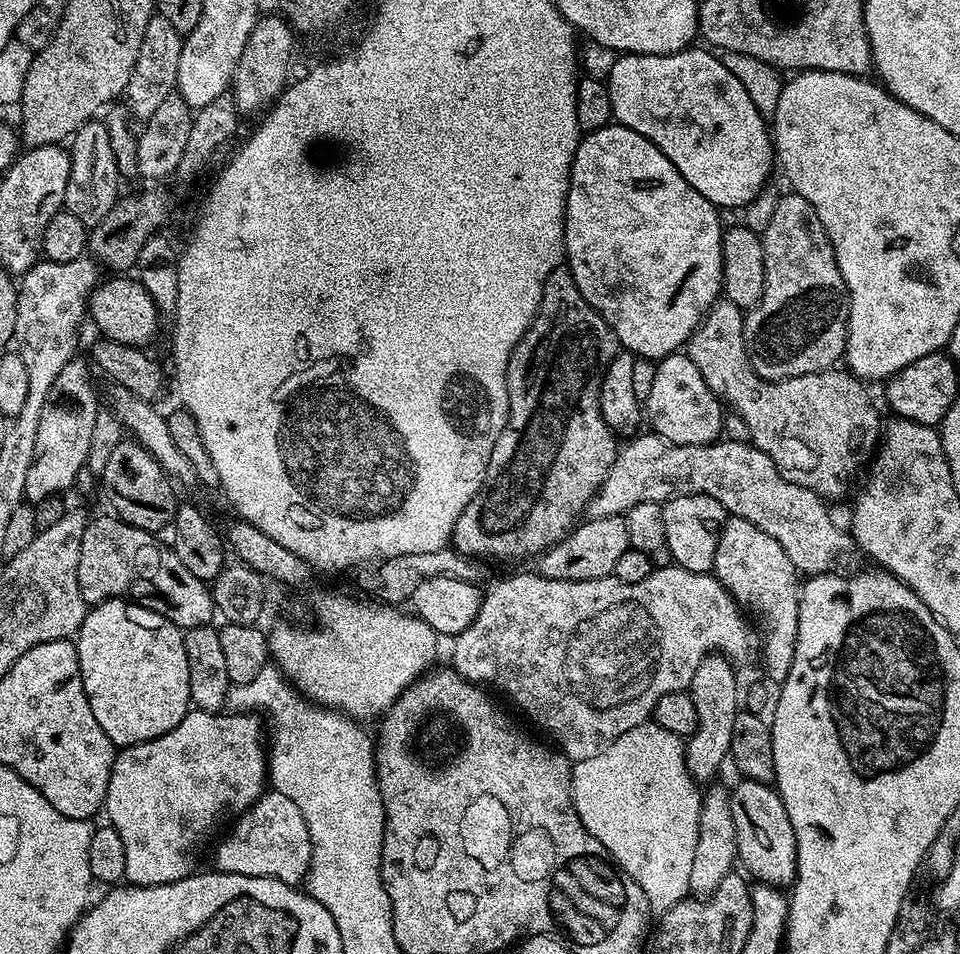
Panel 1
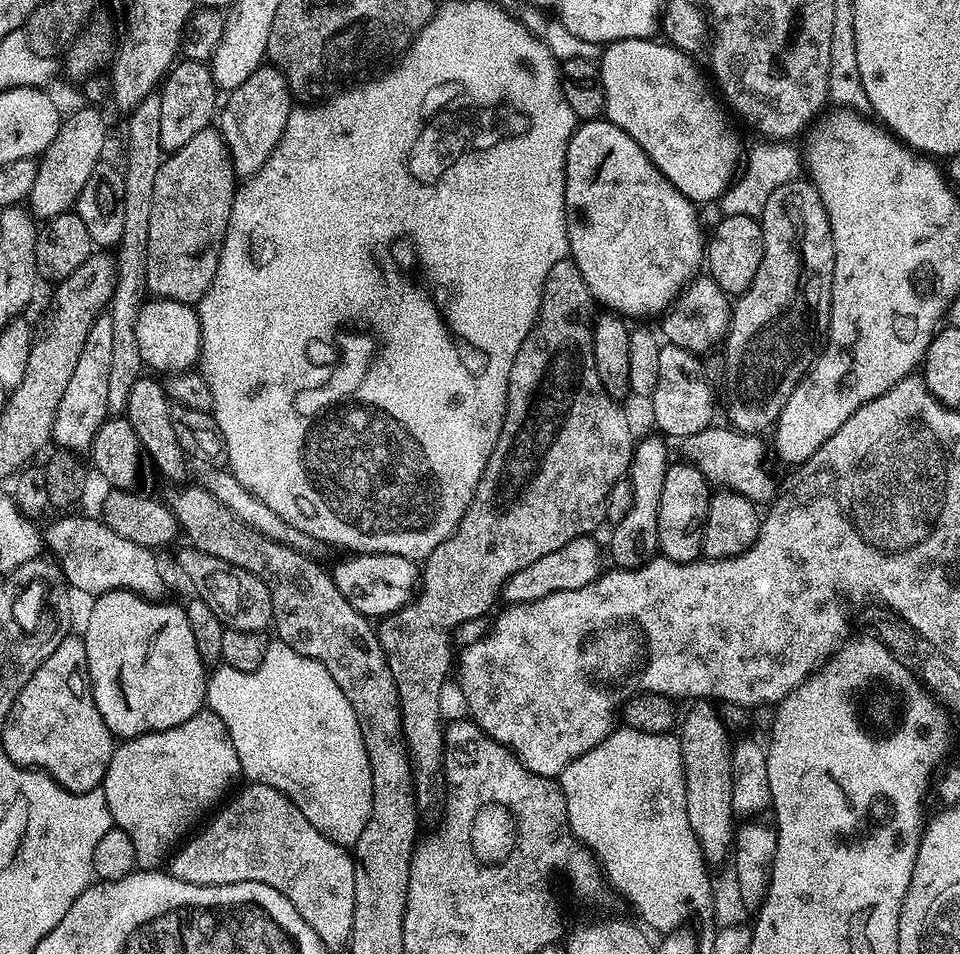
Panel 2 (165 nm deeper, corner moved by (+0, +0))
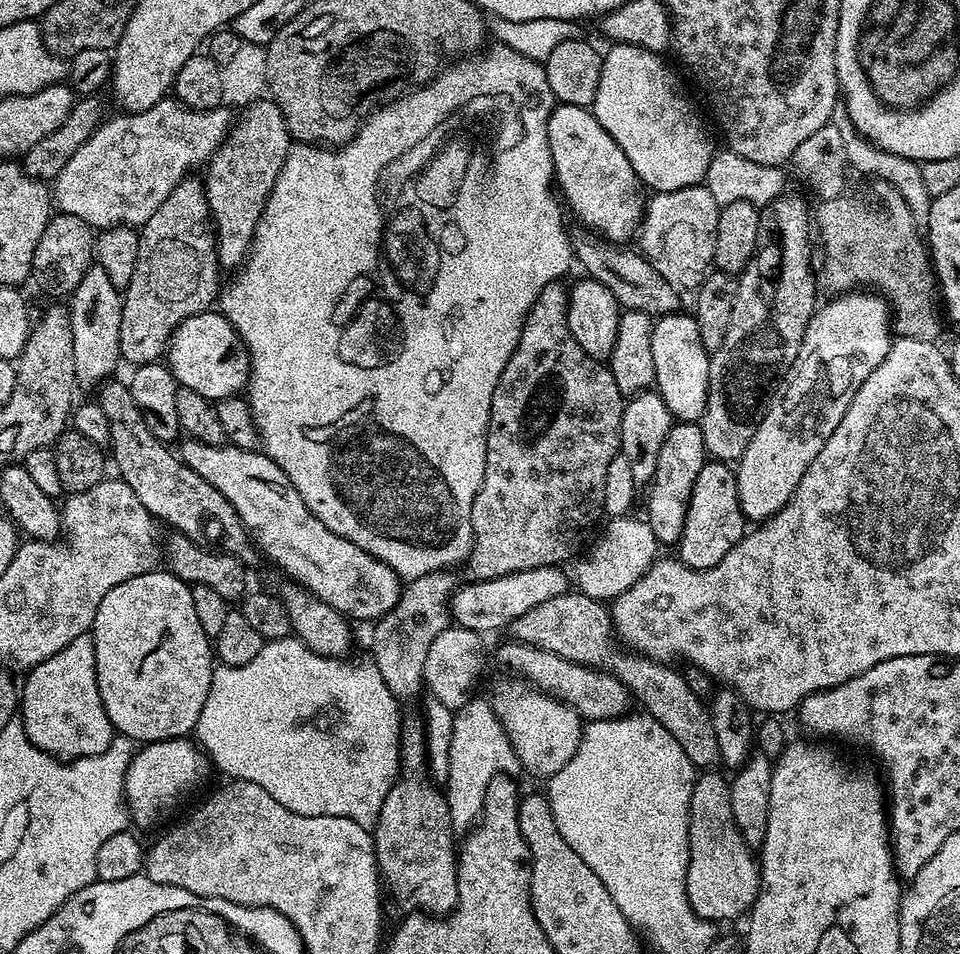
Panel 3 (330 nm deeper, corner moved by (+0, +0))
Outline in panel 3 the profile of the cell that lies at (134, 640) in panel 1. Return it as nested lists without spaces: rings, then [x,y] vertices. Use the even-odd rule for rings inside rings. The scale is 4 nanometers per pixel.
[[[153,570],[146,574],[138,574],[138,578],[130,578],[118,586],[114,586],[114,590],[110,590],[110,594],[106,594],[106,598],[102,598],[102,606],[98,606],[98,614],[94,618],[90,633],[96,655],[98,690],[102,694],[102,706],[106,706],[106,714],[110,718],[112,727],[119,735],[126,736],[133,742],[143,742],[144,744],[153,744],[156,740],[179,740],[187,737],[195,729],[198,714],[202,714],[202,706],[206,706],[206,698],[210,694],[210,682],[214,671],[214,644],[198,622],[191,587],[179,580],[169,570],[160,571]]]

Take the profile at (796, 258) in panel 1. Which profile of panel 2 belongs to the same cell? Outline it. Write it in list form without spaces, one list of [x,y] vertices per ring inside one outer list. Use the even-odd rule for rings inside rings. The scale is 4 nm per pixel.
[[[799,178],[786,182],[779,186],[778,190],[767,199],[764,213],[759,217],[764,227],[764,253],[762,254],[762,266],[758,266],[758,274],[754,274],[754,282],[732,305],[732,321],[728,327],[728,335],[722,345],[724,351],[724,364],[722,360],[722,372],[724,368],[724,388],[728,391],[728,420],[727,423],[738,432],[749,434],[764,434],[771,429],[783,410],[785,402],[796,388],[796,383],[807,372],[812,371],[812,365],[816,363],[816,357],[828,338],[830,326],[830,314],[832,313],[832,275],[834,274],[834,246],[832,245],[832,231],[826,210],[822,206],[822,198],[812,181],[807,178]]]

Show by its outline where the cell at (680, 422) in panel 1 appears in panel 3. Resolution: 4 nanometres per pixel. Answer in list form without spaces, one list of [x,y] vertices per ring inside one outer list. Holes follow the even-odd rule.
[[[683,311],[672,312],[653,323],[650,346],[654,353],[654,388],[677,421],[699,422],[706,410],[710,353],[706,346],[702,346],[702,334],[698,334],[695,315],[684,315]]]

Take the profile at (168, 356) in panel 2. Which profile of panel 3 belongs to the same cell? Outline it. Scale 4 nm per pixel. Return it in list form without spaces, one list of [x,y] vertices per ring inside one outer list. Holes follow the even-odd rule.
[[[219,310],[194,314],[173,330],[166,353],[166,365],[179,387],[195,390],[202,394],[202,398],[213,402],[243,393],[248,387],[252,371],[248,348]]]

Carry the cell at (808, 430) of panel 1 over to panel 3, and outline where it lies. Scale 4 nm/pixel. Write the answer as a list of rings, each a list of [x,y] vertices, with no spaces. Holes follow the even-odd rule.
[[[592,234],[575,237],[574,260],[577,265],[585,268],[587,275],[593,280],[602,282],[610,294],[620,303],[621,309],[630,312],[644,312],[647,316],[659,318],[669,316],[672,312],[681,311],[681,293],[672,284],[663,279],[645,260],[644,256],[635,251],[623,252],[619,243],[597,238]]]

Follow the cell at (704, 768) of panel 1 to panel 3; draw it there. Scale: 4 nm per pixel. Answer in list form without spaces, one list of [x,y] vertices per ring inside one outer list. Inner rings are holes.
[[[701,771],[690,794],[686,898],[696,916],[721,922],[735,916],[743,917],[751,909],[760,893],[760,865],[753,849],[736,828],[734,814],[730,810],[729,781],[723,780],[716,772]]]

